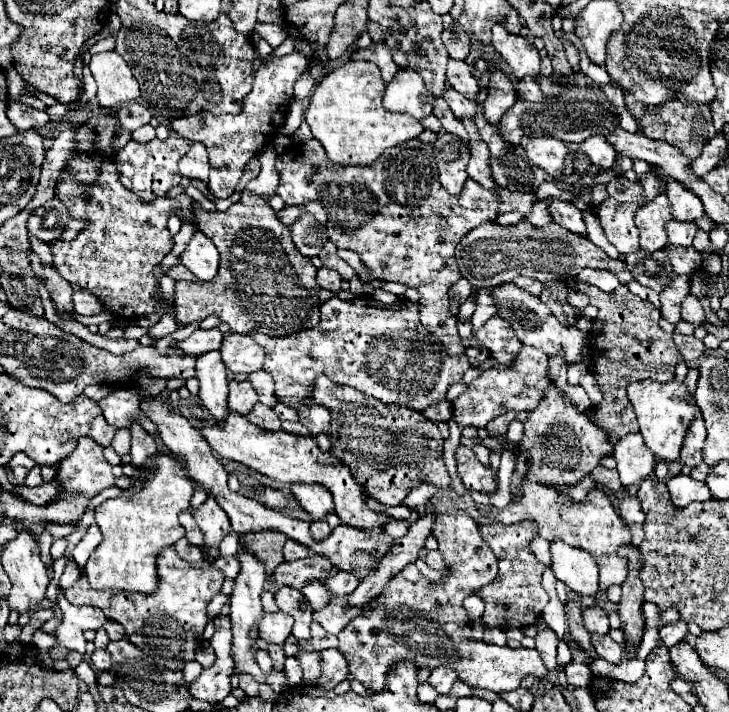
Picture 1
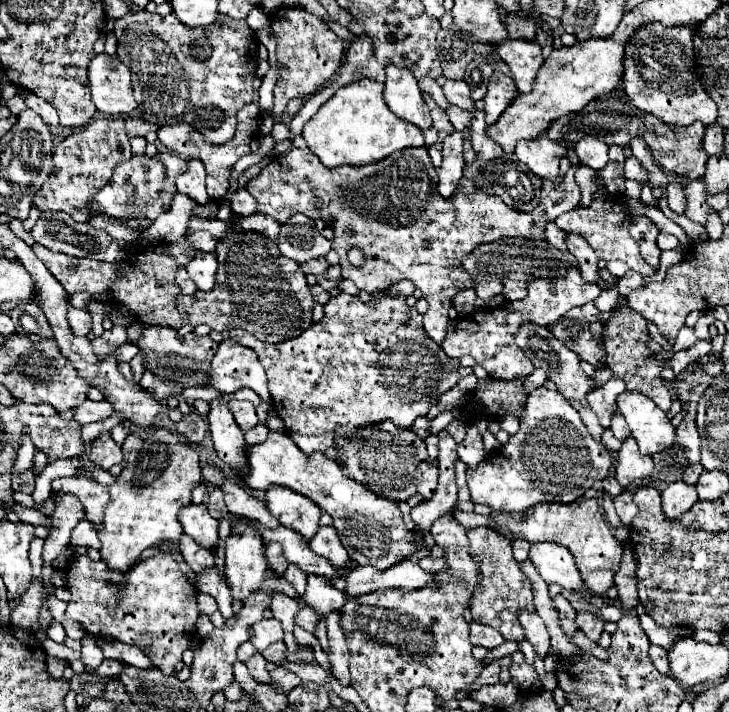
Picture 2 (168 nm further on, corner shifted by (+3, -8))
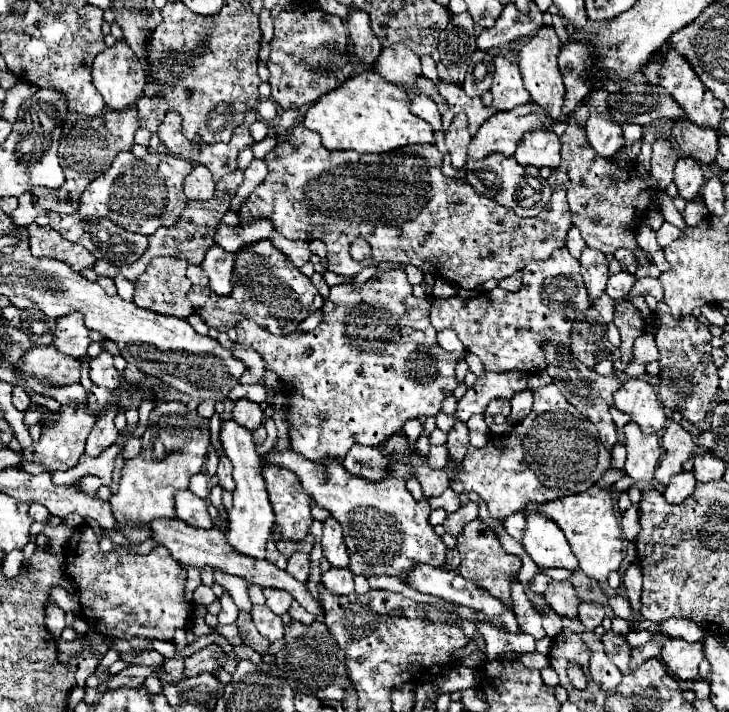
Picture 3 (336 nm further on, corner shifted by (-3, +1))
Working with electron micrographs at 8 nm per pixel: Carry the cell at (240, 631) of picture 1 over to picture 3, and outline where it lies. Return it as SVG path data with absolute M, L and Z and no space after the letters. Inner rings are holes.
M228 420L222 426L220 440L222 440L226 456L234 464L232 478L236 482L232 510L228 510L228 534L226 534L228 544L240 554L246 554L252 558L266 558L266 542L270 536L270 528L274 524L274 514L272 514L272 506L266 494L264 478L260 474L260 456L256 454L252 432L238 426L234 420Z

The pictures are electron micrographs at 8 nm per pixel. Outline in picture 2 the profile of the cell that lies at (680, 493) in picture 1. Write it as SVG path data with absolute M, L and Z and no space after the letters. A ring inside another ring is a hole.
M672 481L662 491L662 509L670 519L680 519L682 513L686 513L696 501L698 501L696 487L684 481Z

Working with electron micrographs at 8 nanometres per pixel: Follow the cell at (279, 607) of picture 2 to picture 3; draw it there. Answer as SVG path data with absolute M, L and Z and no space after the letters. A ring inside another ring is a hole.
M264 588L264 596L266 596L266 606L268 606L274 614L278 614L278 616L286 614L288 608L290 608L290 604L292 604L292 596L290 596L288 592L284 592L284 590Z

